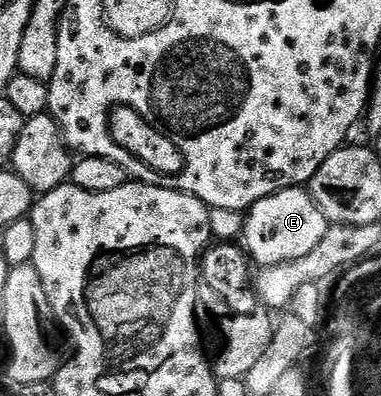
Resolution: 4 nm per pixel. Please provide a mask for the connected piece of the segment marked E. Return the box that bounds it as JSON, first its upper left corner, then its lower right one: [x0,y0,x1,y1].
[240,187,326,269]

